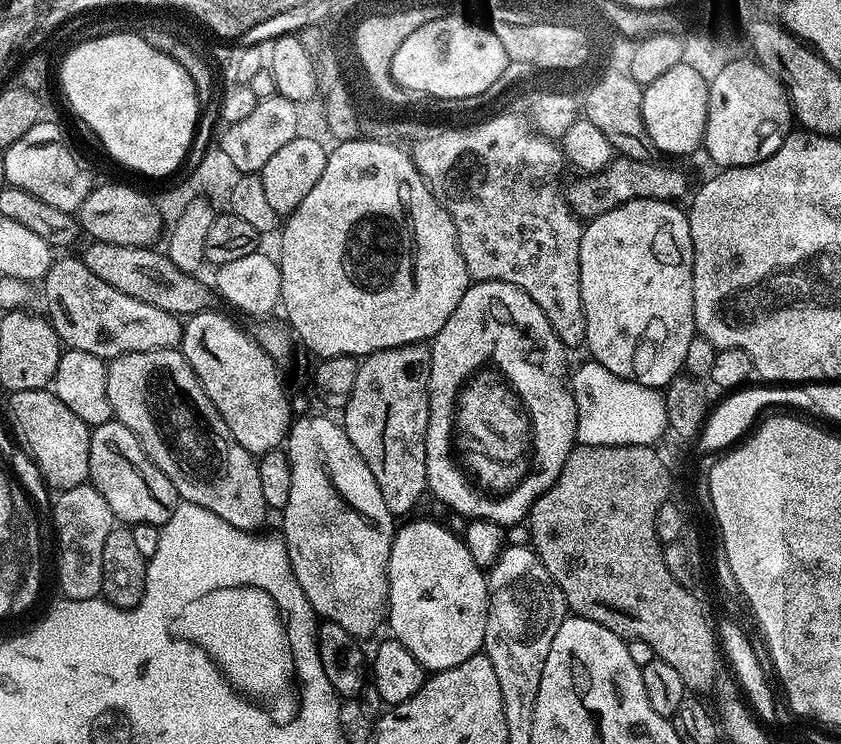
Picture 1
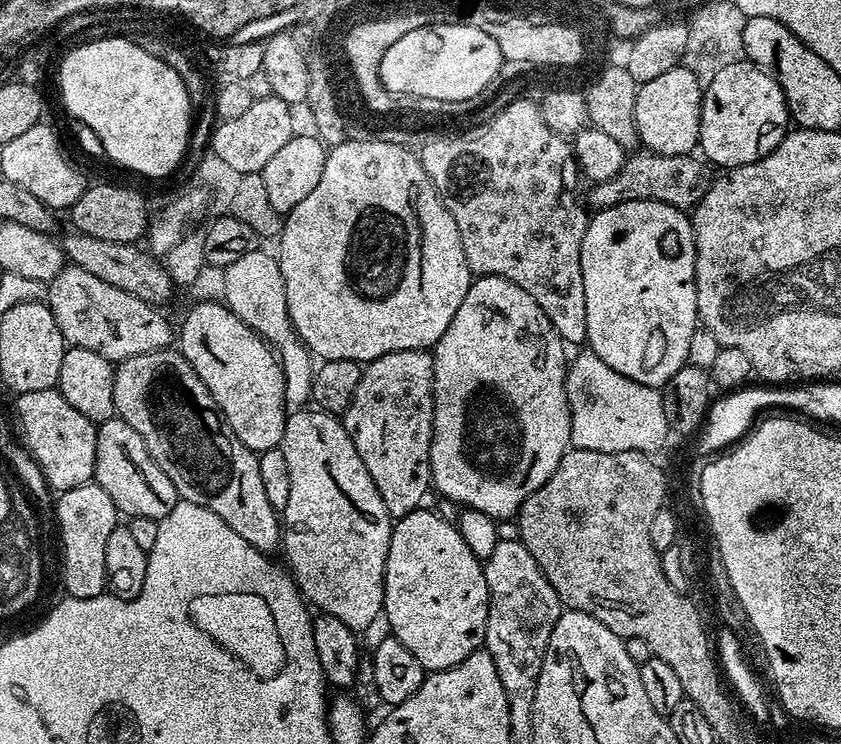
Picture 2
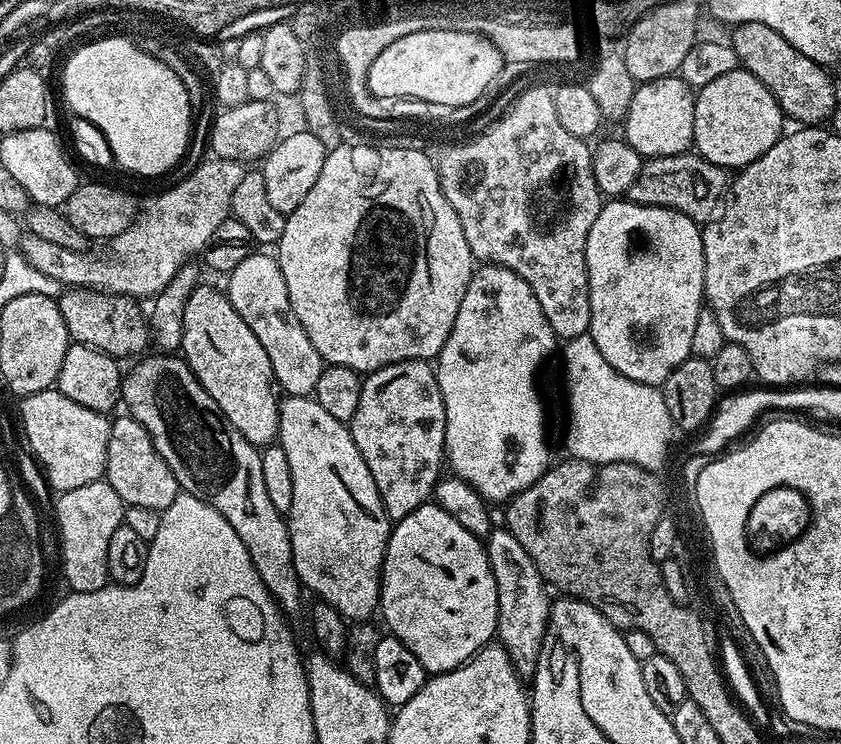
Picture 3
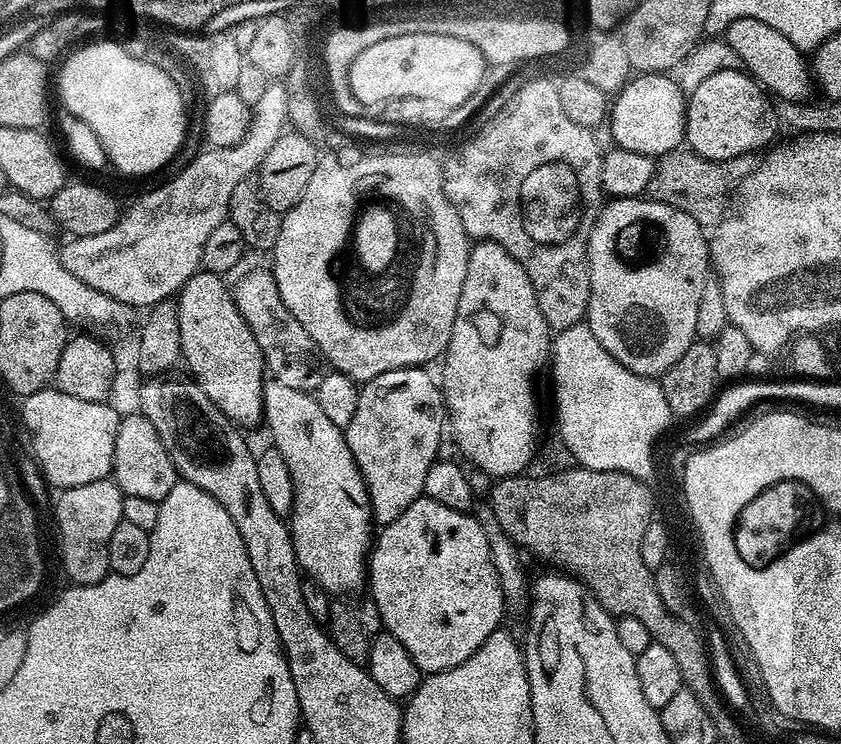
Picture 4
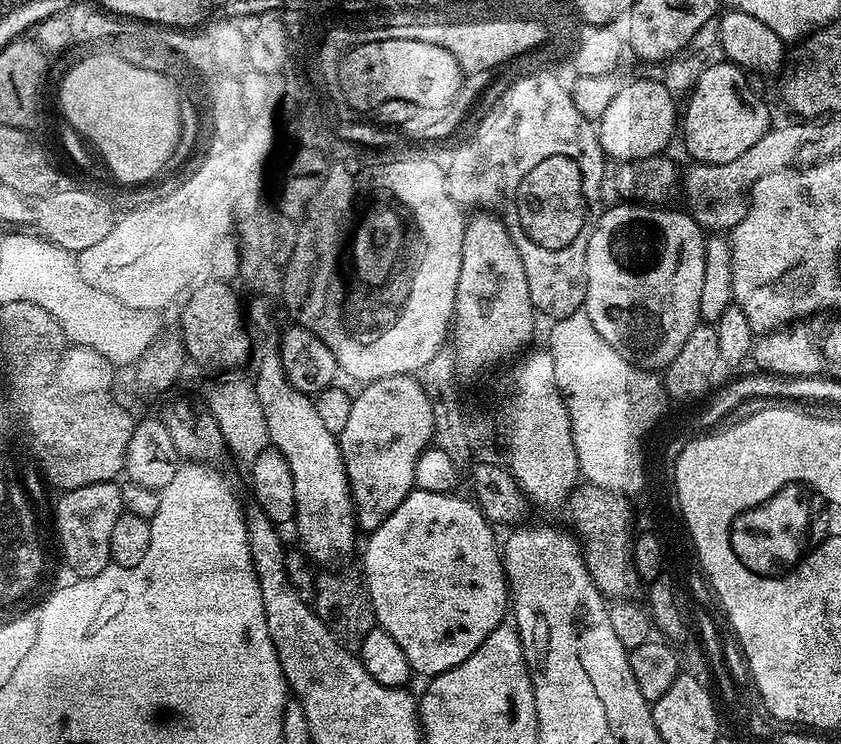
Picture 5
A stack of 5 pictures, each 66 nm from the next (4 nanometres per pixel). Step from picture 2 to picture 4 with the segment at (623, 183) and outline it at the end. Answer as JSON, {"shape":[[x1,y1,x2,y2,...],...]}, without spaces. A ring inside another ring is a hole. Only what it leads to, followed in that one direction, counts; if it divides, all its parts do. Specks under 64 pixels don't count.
{"shape":[[691,150,670,152,659,157,647,195,690,214,690,218,694,218,701,228,712,230,729,215,728,199,737,195,740,184,756,169,757,163,757,157,751,152,729,160,707,160]]}

